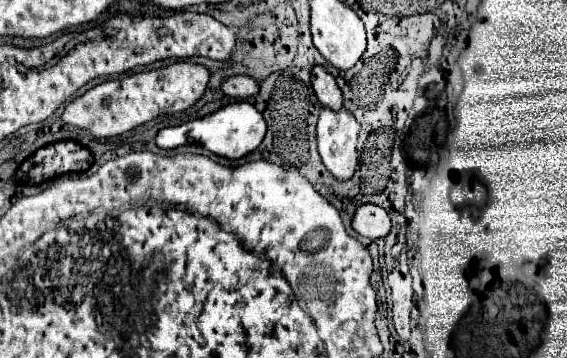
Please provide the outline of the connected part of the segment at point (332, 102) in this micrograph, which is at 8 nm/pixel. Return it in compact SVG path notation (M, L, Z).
M315 66L311 72L311 86L317 94L317 100L321 106L327 106L329 110L341 110L343 100L341 100L341 90L331 74L327 74L321 66Z

